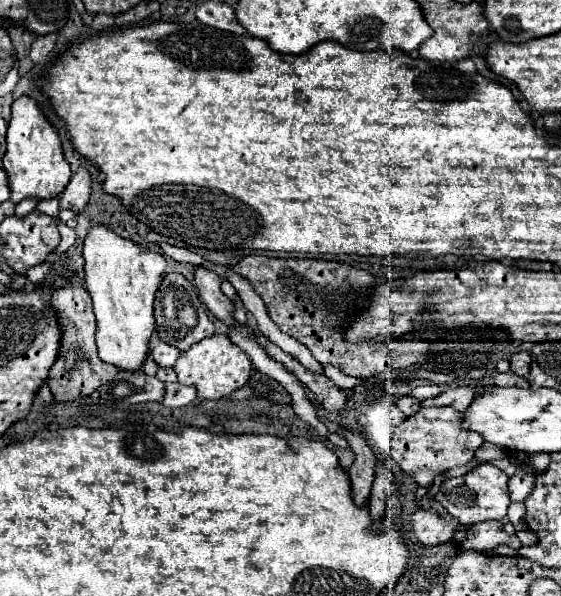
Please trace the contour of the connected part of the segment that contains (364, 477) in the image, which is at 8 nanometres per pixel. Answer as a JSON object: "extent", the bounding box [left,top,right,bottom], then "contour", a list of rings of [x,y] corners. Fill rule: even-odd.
{"extent":[346,429,376,505],"contour":[[[346,429],[346,439],[356,453],[356,461],[348,469],[350,481],[352,481],[352,491],[354,491],[354,501],[358,505],[364,505],[366,497],[370,495],[372,481],[374,481],[376,455],[374,455],[374,451],[370,449],[368,441],[364,439],[364,435],[360,431]]]}

